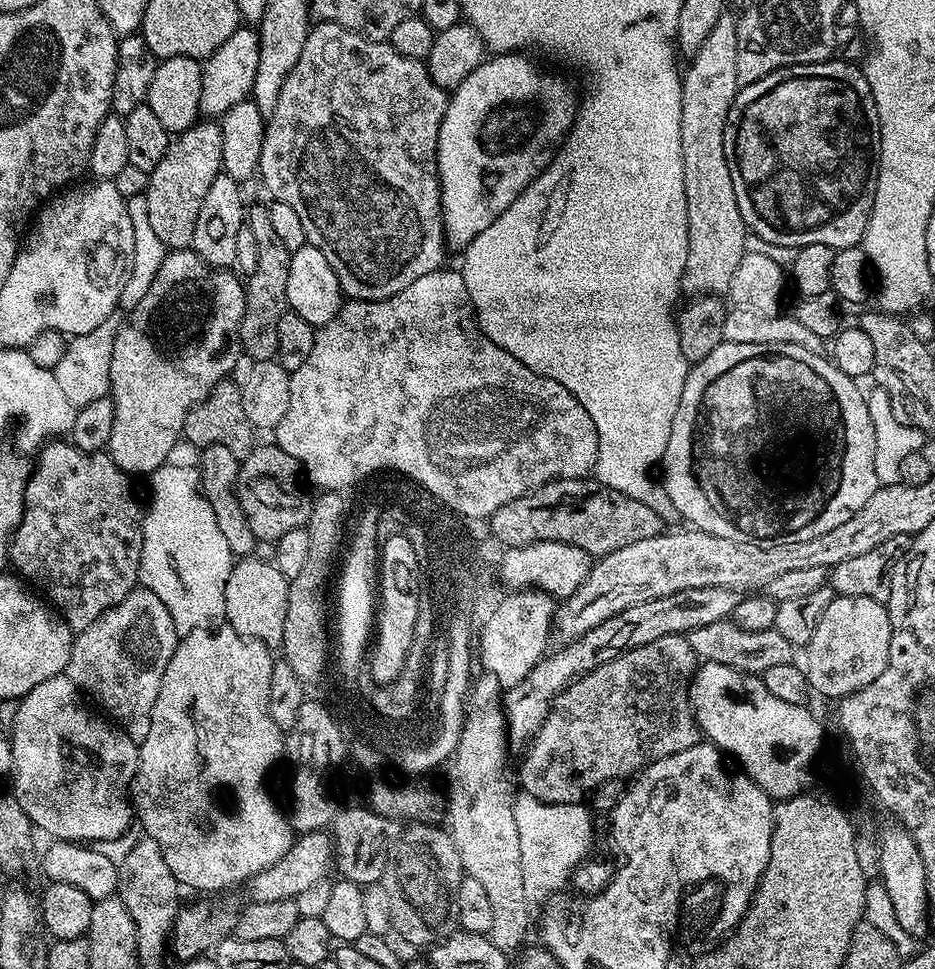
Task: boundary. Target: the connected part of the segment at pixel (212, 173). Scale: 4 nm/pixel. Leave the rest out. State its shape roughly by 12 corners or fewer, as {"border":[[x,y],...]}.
{"border":[[212,118],[169,143],[143,189],[170,250],[192,247],[198,210],[222,172]]}

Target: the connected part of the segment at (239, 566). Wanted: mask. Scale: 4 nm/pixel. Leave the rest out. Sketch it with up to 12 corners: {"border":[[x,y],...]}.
{"border":[[237,559],[223,619],[238,634],[282,645],[290,581],[275,563]]}

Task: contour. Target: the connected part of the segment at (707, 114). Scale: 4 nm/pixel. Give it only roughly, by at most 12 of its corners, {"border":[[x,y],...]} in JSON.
{"border":[[737,17],[682,72],[689,297],[727,289],[744,257],[724,127]]}

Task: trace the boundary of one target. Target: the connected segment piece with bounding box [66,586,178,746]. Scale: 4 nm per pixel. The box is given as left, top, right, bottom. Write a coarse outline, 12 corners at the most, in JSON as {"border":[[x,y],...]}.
{"border":[[138,586],[75,633],[66,675],[138,746],[178,633]]}

